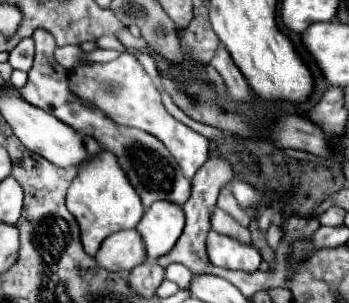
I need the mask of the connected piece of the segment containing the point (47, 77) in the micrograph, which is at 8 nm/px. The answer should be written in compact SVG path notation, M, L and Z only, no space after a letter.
M37 29L33 33L33 39L35 39L35 61L33 67L29 69L29 81L23 89L19 89L19 95L31 105L49 111L59 121L71 125L83 137L89 135L97 139L103 149L115 153L117 161L121 163L121 169L125 169L129 183L133 185L133 189L137 191L145 207L149 207L155 201L169 201L169 203L183 205L191 195L191 181L181 173L177 161L167 151L167 147L147 131L117 125L103 111L73 95L69 87L69 73L63 71L63 67L55 61L53 53L57 49L57 43L53 43L53 35L49 35L49 31L45 29Z

